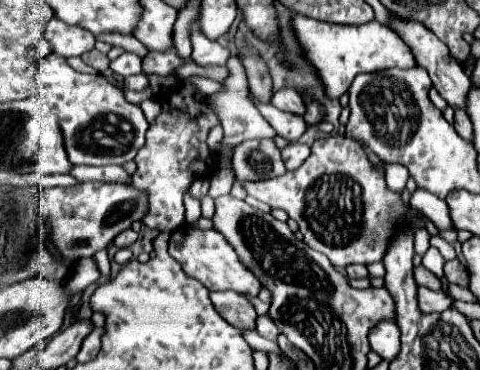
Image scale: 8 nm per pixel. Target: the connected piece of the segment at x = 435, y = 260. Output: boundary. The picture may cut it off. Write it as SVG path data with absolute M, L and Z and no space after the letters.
M430 247L430 249L426 251L426 267L428 267L428 269L430 269L438 279L444 277L444 273L442 273L444 257L440 255L440 251L438 251L436 247Z

